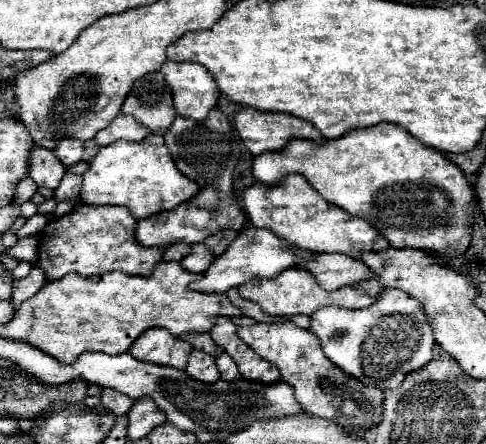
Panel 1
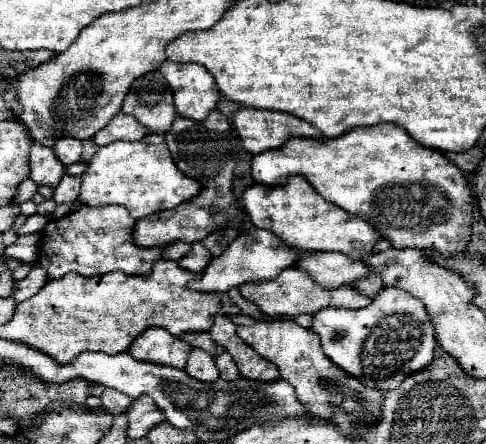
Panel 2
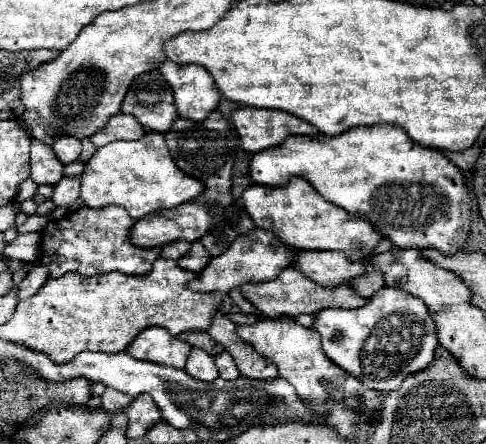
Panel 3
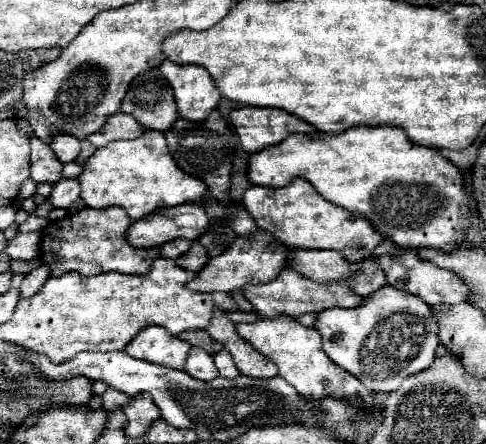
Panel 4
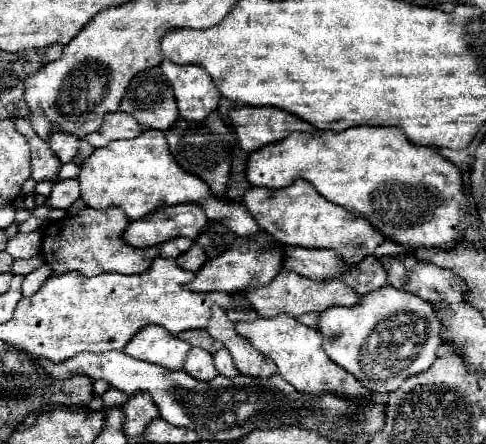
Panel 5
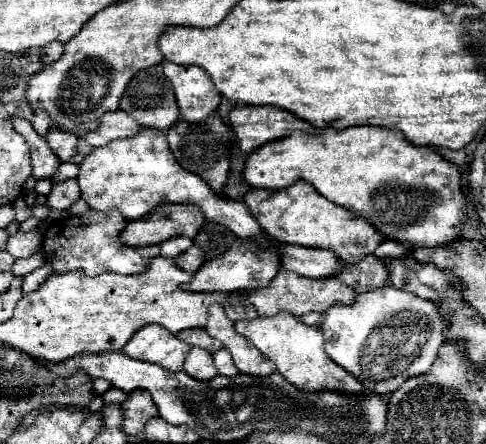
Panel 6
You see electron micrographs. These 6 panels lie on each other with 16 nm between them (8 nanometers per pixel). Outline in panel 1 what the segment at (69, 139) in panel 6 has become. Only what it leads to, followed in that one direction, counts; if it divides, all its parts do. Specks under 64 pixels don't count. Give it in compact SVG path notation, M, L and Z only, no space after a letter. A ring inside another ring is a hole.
M72 138L58 140L58 142L56 142L56 148L54 148L56 156L60 158L60 162L62 162L64 166L72 166L72 164L80 162L80 160L82 160L82 150L84 150L82 142L80 142L80 140L72 140Z

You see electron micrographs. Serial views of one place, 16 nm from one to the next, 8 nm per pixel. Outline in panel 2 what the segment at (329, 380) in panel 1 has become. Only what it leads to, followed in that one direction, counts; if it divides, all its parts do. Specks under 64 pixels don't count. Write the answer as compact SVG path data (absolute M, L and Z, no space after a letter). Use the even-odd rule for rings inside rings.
M258 320L252 326L238 326L238 336L250 344L260 356L274 362L280 370L280 378L290 382L296 388L298 400L316 416L330 418L330 404L344 406L346 412L356 414L366 424L378 422L382 412L382 392L366 388L356 378L348 376L342 368L332 364L320 348L320 338L314 336L310 328L302 328L294 324L294 320Z

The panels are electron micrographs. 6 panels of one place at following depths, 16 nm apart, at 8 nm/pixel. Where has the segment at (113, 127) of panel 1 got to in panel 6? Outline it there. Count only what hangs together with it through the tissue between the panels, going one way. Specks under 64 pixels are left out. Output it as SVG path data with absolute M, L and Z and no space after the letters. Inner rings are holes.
M116 110L116 112L108 112L102 116L100 120L100 128L86 132L84 136L80 136L86 144L90 146L104 146L110 140L116 138L124 138L124 136L134 136L140 130L140 124L136 124L136 120L132 116L128 116L128 112Z

